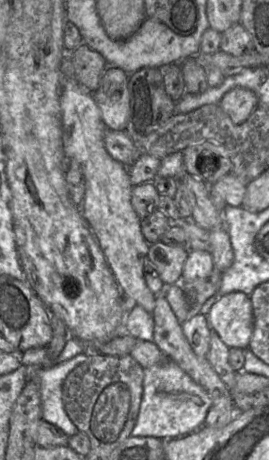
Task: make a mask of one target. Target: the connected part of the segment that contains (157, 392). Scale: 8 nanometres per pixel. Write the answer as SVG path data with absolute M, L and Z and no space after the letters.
M167 358L144 369L143 394L131 437L172 439L190 434L204 425L213 404L207 391L197 384L177 363Z

